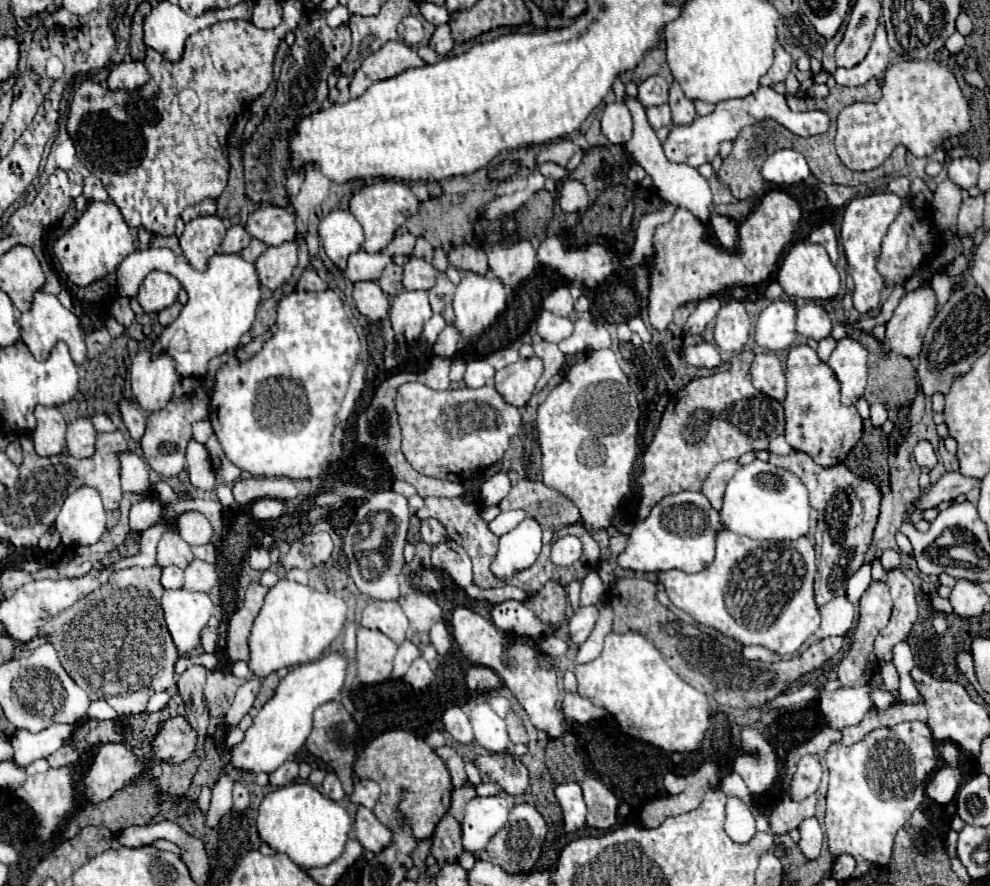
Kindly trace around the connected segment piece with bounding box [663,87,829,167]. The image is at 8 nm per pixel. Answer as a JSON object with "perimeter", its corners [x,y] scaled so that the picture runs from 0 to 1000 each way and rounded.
{"perimeter":[[[767,98],[765,105],[755,107],[751,112],[734,112],[726,114],[722,119],[722,125],[712,130],[712,132],[702,132],[698,141],[680,141],[676,148],[676,155],[670,159],[670,170],[672,177],[680,184],[694,184],[698,188],[706,188],[710,184],[718,184],[720,177],[726,173],[726,164],[730,159],[740,159],[746,148],[753,141],[761,141],[771,134],[783,134],[789,141],[793,141],[797,148],[817,155],[825,150],[833,150],[837,146],[837,132],[831,125],[813,125],[813,128],[803,128],[795,121],[793,109],[783,105],[779,98]]]}

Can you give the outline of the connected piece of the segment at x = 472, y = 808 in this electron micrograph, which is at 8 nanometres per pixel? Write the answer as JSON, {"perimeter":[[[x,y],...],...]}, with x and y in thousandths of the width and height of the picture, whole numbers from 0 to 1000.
{"perimeter":[[[478,900],[470,911],[470,924],[466,929],[466,949],[470,960],[486,960],[494,947],[512,929],[514,906],[512,900]]]}

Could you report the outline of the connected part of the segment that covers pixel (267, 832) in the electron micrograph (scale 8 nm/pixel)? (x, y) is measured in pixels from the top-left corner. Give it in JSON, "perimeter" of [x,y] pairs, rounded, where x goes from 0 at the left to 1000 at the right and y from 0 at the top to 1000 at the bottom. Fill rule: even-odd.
{"perimeter":[[[296,884],[274,893],[262,909],[262,945],[280,963],[292,965],[302,979],[328,979],[338,972],[351,951],[355,922],[338,904],[326,900],[312,884]]]}

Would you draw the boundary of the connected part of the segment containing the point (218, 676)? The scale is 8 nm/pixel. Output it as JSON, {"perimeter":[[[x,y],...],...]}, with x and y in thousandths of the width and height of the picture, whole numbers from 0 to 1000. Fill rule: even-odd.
{"perimeter":[[[213,757],[209,762],[209,775],[207,775],[207,789],[211,796],[211,805],[215,814],[223,814],[227,802],[233,798],[237,780],[247,771],[249,766],[239,766],[231,760]]]}

